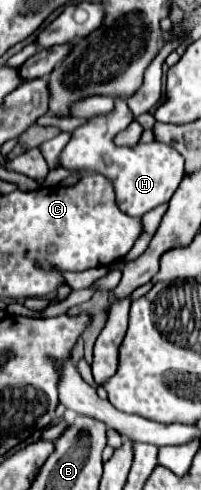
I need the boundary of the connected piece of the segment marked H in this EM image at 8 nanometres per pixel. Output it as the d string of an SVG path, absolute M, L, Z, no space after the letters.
M115 98L115 108L109 114L93 116L83 126L79 126L71 132L71 140L69 140L69 144L65 146L65 150L61 154L61 166L69 168L69 170L81 170L81 172L89 172L89 174L109 176L115 184L115 194L119 196L119 210L129 214L129 216L143 216L151 208L171 200L173 192L177 190L177 184L183 180L185 160L175 148L169 148L167 144L139 144L139 146L131 146L131 148L115 146L113 144L115 134L125 130L129 124L131 124L131 110L129 110L127 102L121 100L121 98Z

